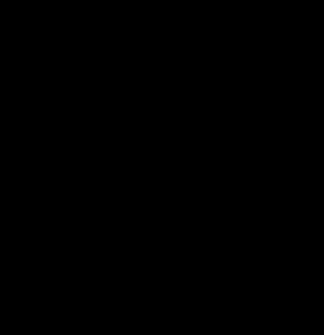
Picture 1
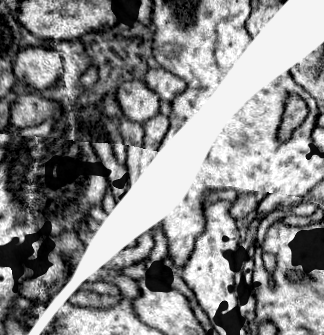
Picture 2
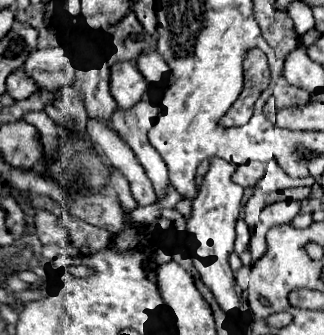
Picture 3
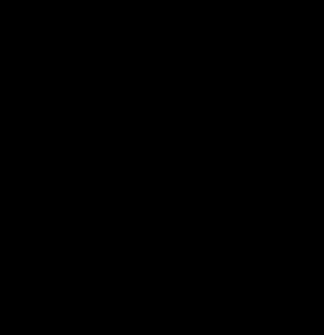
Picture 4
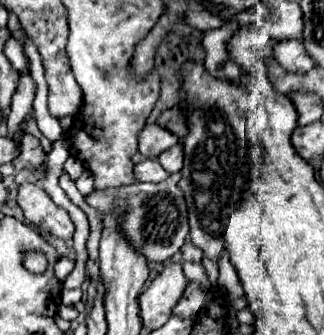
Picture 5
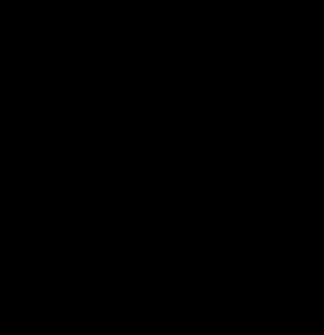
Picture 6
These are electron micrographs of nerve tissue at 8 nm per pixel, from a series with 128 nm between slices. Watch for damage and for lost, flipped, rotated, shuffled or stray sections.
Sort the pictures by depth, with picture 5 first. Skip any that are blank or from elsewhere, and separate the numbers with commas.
5, 2, 3

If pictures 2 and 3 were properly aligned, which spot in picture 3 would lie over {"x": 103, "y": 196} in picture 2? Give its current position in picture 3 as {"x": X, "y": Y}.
{"x": 135, "y": 195}

